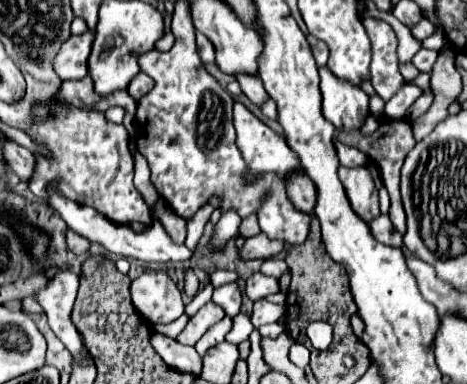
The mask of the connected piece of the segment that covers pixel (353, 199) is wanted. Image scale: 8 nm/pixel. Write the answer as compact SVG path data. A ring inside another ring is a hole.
M339 167L339 181L347 193L353 211L363 219L371 221L379 215L377 187L367 167Z

